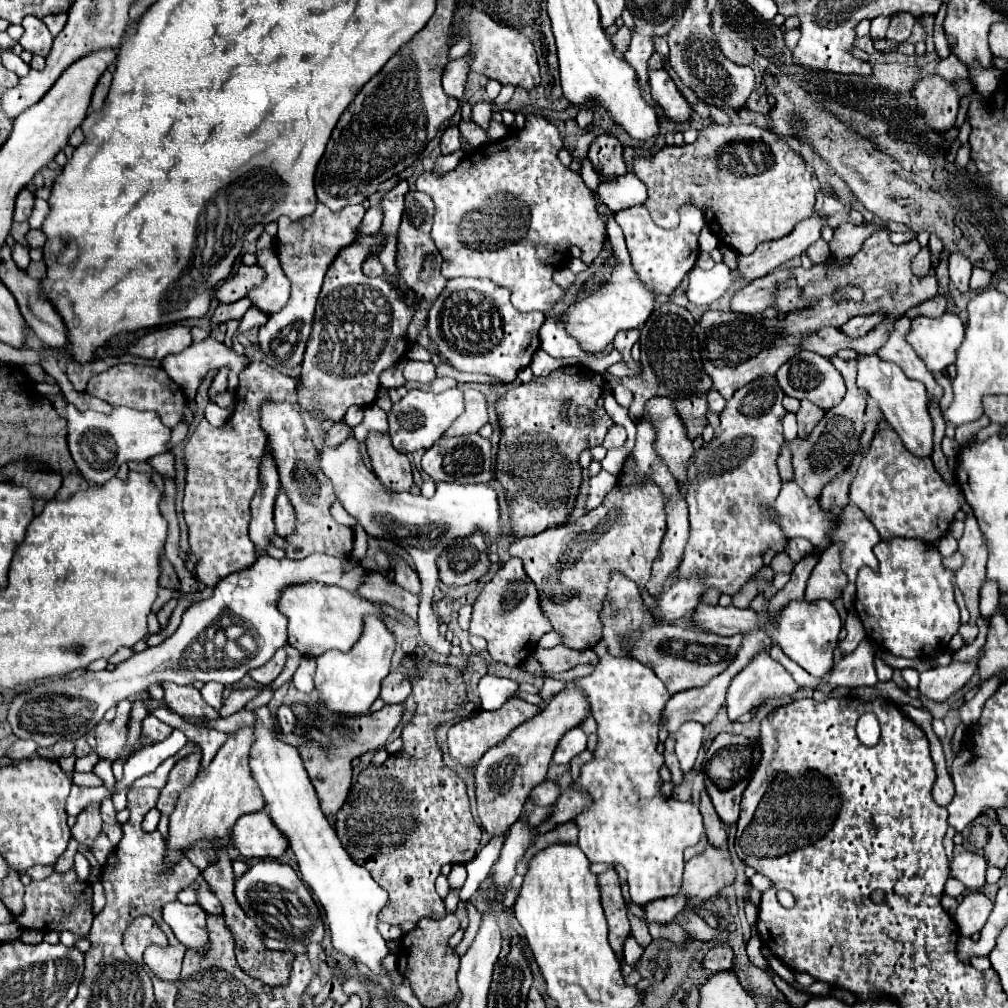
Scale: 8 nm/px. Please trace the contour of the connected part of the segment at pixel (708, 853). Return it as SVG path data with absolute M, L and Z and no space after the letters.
M708 845L702 855L692 857L684 867L680 893L692 895L684 911L692 909L692 901L694 905L702 905L706 899L714 897L720 889L732 885L734 875L736 871L732 867L728 849L726 847L714 849L712 845Z

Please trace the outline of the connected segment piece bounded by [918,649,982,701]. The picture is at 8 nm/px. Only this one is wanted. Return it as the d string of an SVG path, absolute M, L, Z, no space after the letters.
M982 649L978 651L978 657L972 661L966 661L966 663L952 661L944 667L934 667L920 673L920 685L918 685L920 693L932 701L948 699L952 693L956 693L970 681L970 677L978 669L980 657L982 657Z

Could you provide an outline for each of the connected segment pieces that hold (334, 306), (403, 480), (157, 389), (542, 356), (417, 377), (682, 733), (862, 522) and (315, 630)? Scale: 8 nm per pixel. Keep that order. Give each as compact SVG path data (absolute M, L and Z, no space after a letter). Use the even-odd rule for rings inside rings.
M400 181L380 199L384 213L380 231L342 249L326 273L316 305L314 329L304 353L302 387L298 389L296 399L300 409L306 409L320 421L336 423L344 417L350 405L372 405L380 389L380 373L406 359L406 329L414 317L416 303L420 301L414 291L404 289L406 283L396 265L398 225L408 189L408 183ZM372 255L384 265L384 275L378 279L368 279L362 273L362 263Z
M370 433L366 439L366 447L372 461L372 469L388 491L400 493L412 489L414 481L410 461L406 455L398 453L390 445L388 433Z
M118 363L102 373L96 373L90 377L86 393L92 397L98 397L110 405L128 405L130 409L140 411L156 411L164 425L176 427L182 419L182 411L186 405L184 391L160 369L160 367L148 367L148 365L132 365L132 363Z
M538 349L538 353L534 353L534 357L532 357L530 369L532 369L534 375L546 375L546 373L552 373L554 369L558 369L558 367L572 365L572 363L578 363L578 361L574 357L572 359L554 359L544 349Z
M412 359L406 361L402 373L406 381L416 381L416 383L428 383L436 377L432 363L422 363L422 361L412 361Z
M686 723L674 735L676 737L676 757L678 757L684 773L692 769L692 765L698 757L698 751L702 745L702 735L704 735L704 727L700 723Z
M854 503L846 505L844 513L840 515L838 527L832 531L832 543L836 541L844 543L842 569L852 583L856 581L856 573L862 565L874 567L876 557L872 549L880 541L880 535Z
M306 583L284 589L278 609L288 617L288 645L310 657L320 657L330 649L350 651L358 637L362 637L366 615L378 615L380 621L388 623L388 615L382 605L366 601L346 589L328 587L322 583Z

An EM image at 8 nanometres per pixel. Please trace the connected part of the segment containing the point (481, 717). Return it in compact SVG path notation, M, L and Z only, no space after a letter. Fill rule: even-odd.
M510 699L496 711L482 711L472 719L460 721L460 723L452 725L450 731L448 731L448 755L454 761L458 761L464 769L474 773L474 765L478 765L478 761L482 759L482 755L488 749L502 743L518 725L530 721L530 717L536 717L538 713L540 713L540 707L536 707L532 703L526 703L522 699Z

